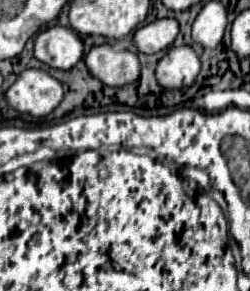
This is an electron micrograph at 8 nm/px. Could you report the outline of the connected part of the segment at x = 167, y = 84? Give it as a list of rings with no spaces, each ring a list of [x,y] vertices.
[[[173,46],[157,64],[157,82],[165,90],[181,90],[195,82],[201,62],[191,46]]]

